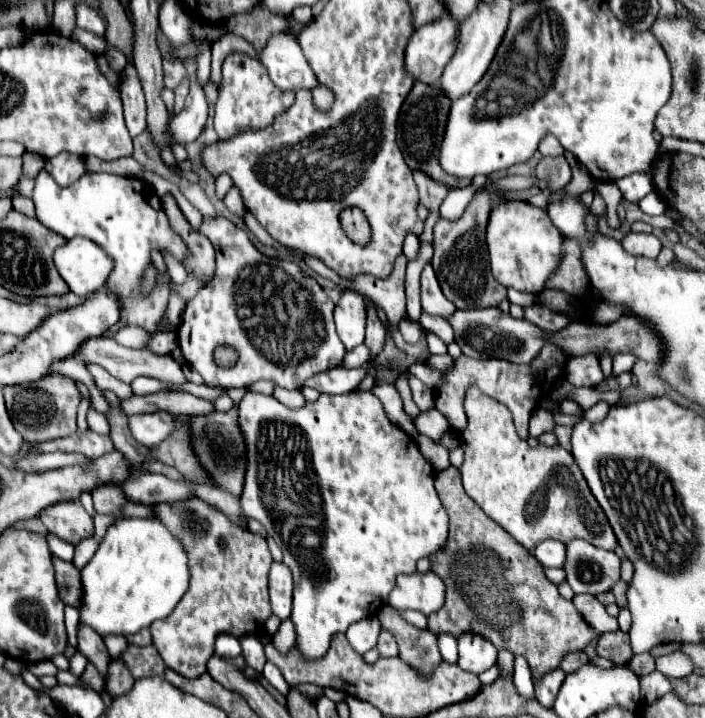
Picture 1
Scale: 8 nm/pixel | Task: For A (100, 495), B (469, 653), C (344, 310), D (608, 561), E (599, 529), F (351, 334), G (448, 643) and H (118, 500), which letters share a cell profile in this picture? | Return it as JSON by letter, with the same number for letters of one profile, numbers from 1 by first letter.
{"A":1,"B":2,"C":3,"D":4,"E":5,"F":3,"G":6,"H":1}

